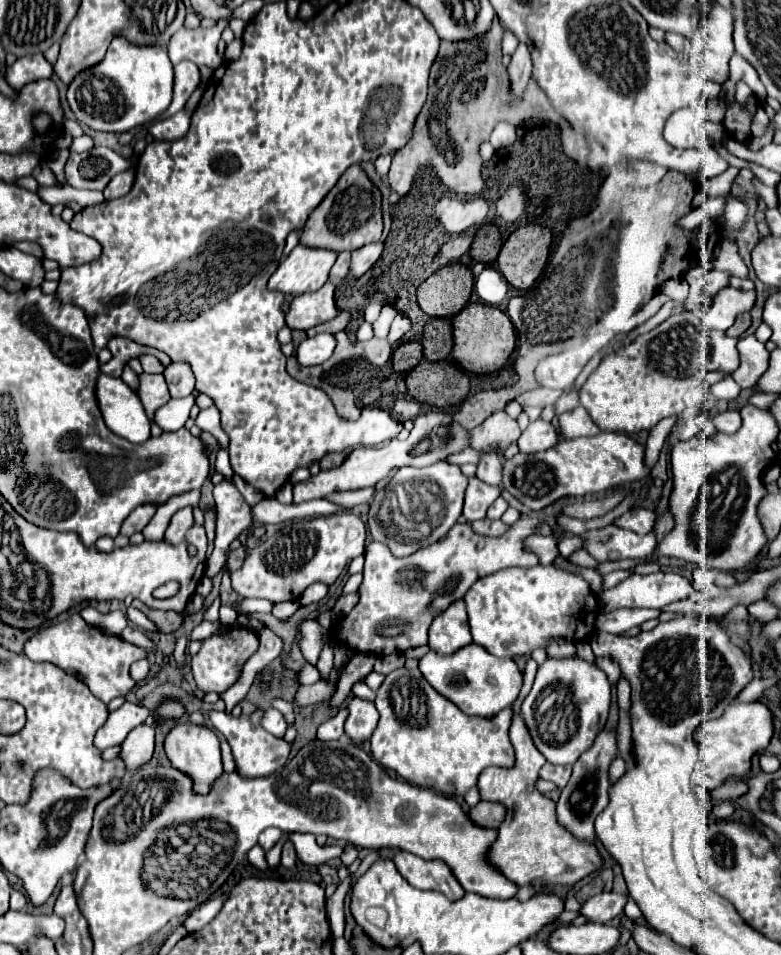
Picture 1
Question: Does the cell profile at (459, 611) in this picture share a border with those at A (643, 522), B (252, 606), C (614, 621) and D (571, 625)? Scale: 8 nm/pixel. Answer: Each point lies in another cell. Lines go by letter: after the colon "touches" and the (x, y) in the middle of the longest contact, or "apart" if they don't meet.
A: apart
B: apart
C: apart
D: touches (467, 619)

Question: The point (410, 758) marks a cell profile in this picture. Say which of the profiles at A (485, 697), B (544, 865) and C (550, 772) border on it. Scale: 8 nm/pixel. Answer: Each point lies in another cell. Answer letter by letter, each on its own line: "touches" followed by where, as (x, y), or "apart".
A: touches (454, 703)
B: touches (513, 751)
C: apart

